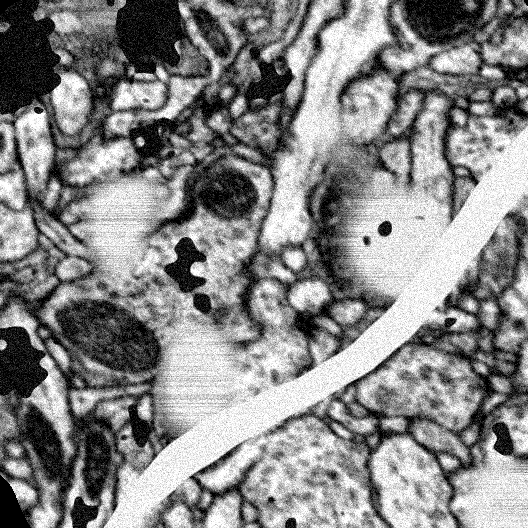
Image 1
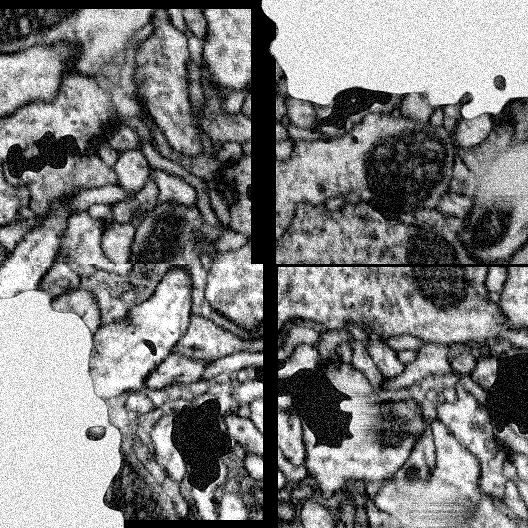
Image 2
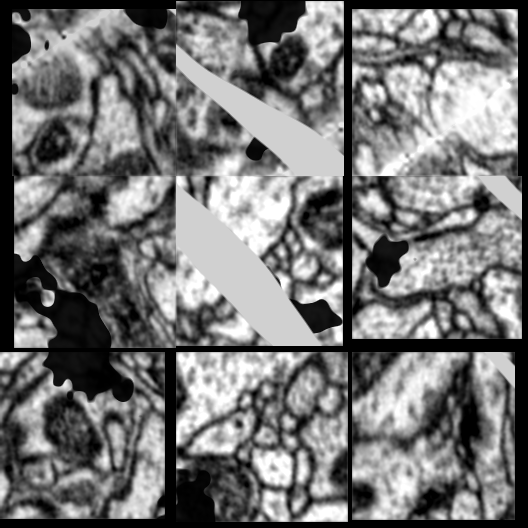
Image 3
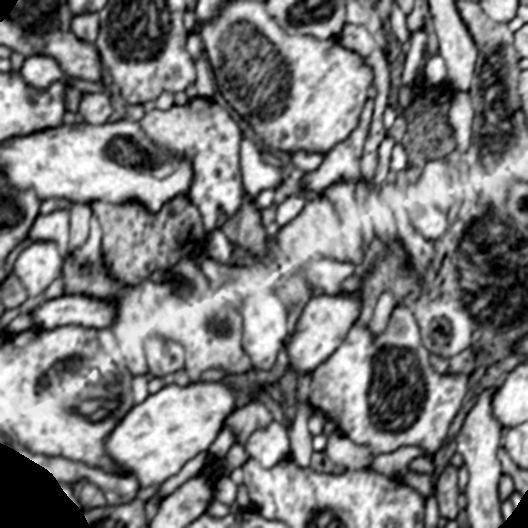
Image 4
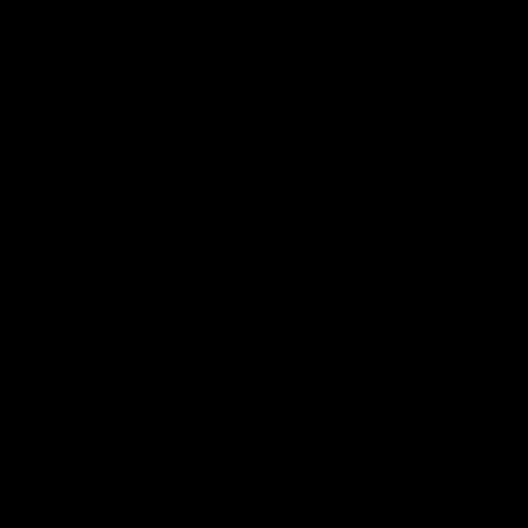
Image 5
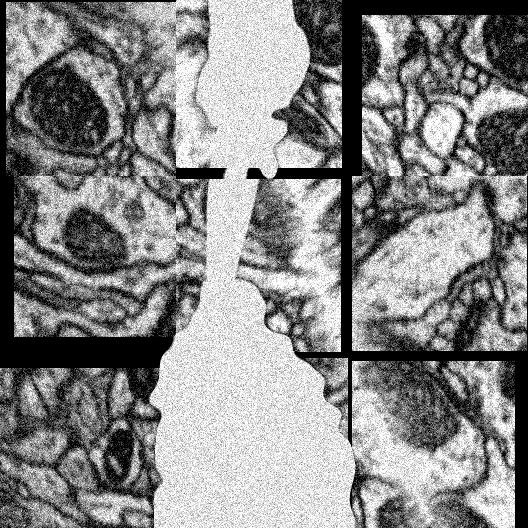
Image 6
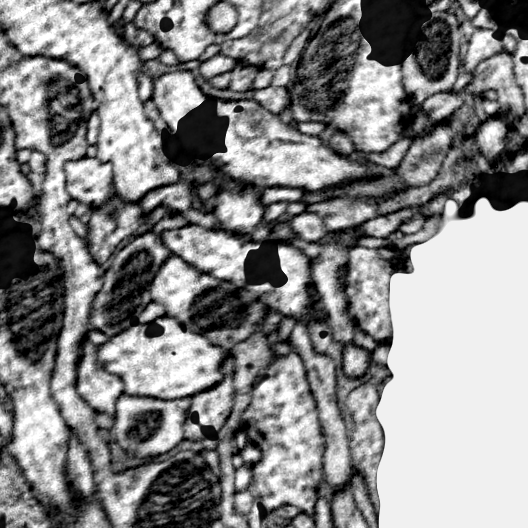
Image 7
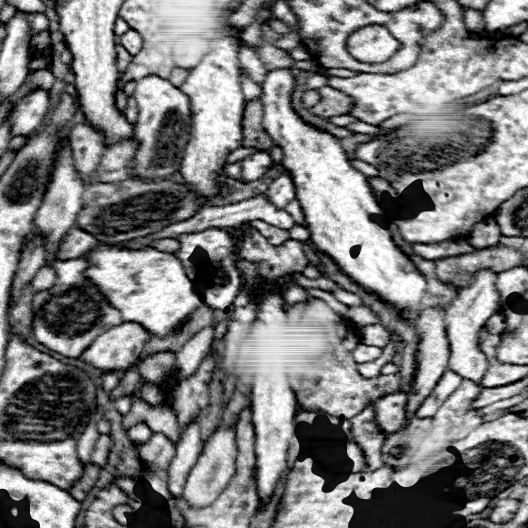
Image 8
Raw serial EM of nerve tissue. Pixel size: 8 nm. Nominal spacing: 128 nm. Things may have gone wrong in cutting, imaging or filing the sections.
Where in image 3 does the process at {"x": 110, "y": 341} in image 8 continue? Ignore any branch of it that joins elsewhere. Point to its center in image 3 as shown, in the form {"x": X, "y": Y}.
{"x": 147, "y": 182}

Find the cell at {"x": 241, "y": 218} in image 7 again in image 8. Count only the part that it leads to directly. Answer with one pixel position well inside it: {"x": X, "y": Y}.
{"x": 282, "y": 189}

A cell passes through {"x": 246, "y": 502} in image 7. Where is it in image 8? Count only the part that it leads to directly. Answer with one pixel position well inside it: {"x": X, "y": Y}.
{"x": 98, "y": 457}

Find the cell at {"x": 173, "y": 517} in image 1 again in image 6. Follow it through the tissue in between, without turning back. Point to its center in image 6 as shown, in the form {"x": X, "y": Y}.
{"x": 440, "y": 127}

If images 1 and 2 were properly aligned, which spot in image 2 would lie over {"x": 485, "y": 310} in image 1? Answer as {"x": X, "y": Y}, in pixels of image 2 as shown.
{"x": 93, "y": 137}

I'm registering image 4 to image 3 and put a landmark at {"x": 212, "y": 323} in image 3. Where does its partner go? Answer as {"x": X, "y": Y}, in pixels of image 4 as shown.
{"x": 189, "y": 382}

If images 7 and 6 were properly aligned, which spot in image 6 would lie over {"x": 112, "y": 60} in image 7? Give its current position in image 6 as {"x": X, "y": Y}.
{"x": 514, "y": 181}

